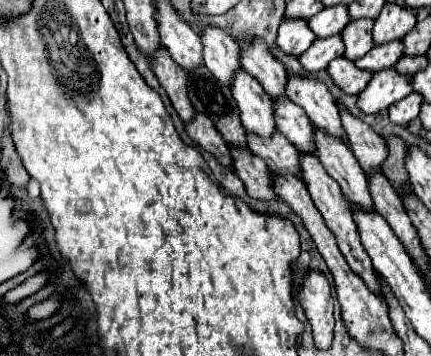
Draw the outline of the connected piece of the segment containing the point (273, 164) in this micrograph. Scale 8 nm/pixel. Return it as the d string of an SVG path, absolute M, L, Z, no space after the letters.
M275 131L271 139L259 139L259 135L247 135L247 147L251 153L265 159L271 171L277 173L293 173L301 177L299 173L299 151L287 143L287 137L281 131Z

